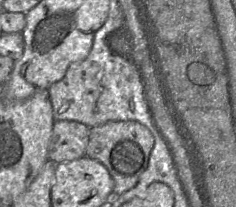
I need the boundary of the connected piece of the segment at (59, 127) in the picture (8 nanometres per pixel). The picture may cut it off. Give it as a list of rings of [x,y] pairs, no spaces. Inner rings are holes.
[[[72,120],[54,121],[49,143],[49,160],[55,164],[86,156],[90,128]]]

